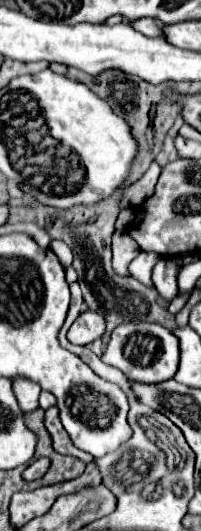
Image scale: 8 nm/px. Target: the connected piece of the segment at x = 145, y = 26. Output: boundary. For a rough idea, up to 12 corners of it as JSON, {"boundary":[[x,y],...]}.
{"boundary":[[137,19],[131,25],[147,37],[163,37],[163,23]]}

